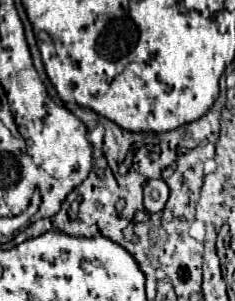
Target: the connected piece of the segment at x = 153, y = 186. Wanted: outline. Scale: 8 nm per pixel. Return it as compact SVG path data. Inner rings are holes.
M161 179L147 181L147 185L145 185L145 201L143 201L145 211L159 213L165 207L167 197L169 197L169 187L165 185L165 181L161 181Z

